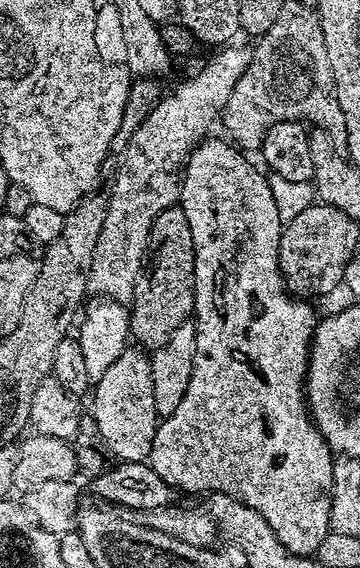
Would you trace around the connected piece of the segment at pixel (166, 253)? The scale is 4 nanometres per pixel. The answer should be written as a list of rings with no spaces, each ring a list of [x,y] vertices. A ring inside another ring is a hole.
[[[176,204],[159,211],[153,220],[151,231],[147,237],[147,254],[149,261],[145,266],[147,279],[136,285],[129,299],[129,334],[135,338],[140,347],[154,348],[167,342],[176,327],[184,325],[192,317],[195,309],[195,249],[193,248],[193,234],[189,232],[189,220],[185,220],[183,207]]]

